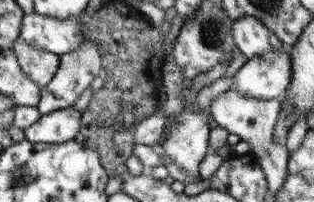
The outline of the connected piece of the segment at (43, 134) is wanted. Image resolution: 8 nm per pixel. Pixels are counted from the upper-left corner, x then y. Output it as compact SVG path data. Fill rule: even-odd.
M72 106L41 116L23 130L25 140L32 143L62 143L73 140L78 133L84 113Z

